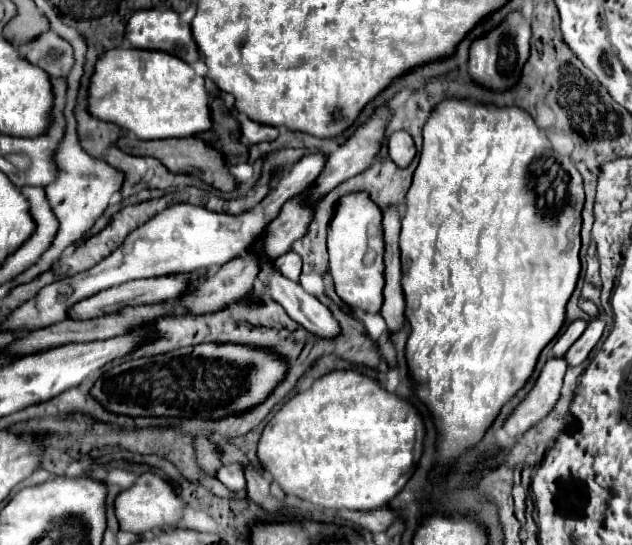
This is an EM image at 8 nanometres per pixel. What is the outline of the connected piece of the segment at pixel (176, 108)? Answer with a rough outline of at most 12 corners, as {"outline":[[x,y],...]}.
{"outline":[[104,50],[88,112],[140,140],[210,128],[204,78],[168,52]]}

